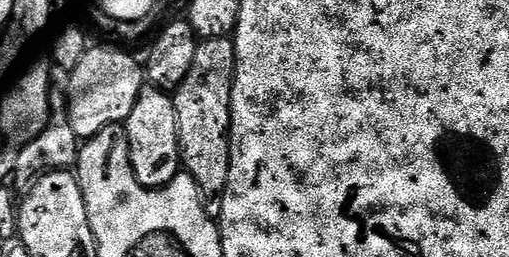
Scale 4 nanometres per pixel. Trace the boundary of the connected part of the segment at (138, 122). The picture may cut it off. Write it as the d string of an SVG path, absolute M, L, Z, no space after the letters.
M150 85L144 86L143 91L137 97L137 105L133 105L133 113L129 113L125 124L127 136L127 155L131 158L131 172L133 177L143 187L164 187L173 177L180 174L179 161L179 134L177 133L177 115L175 113L174 98L166 91Z

